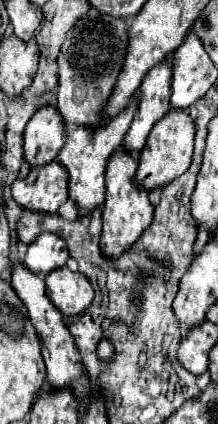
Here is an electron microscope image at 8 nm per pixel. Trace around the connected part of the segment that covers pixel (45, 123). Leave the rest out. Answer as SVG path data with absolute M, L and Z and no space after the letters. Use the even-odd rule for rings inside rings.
M43 106L27 122L23 132L23 156L31 168L49 164L65 144L65 126L57 108Z

